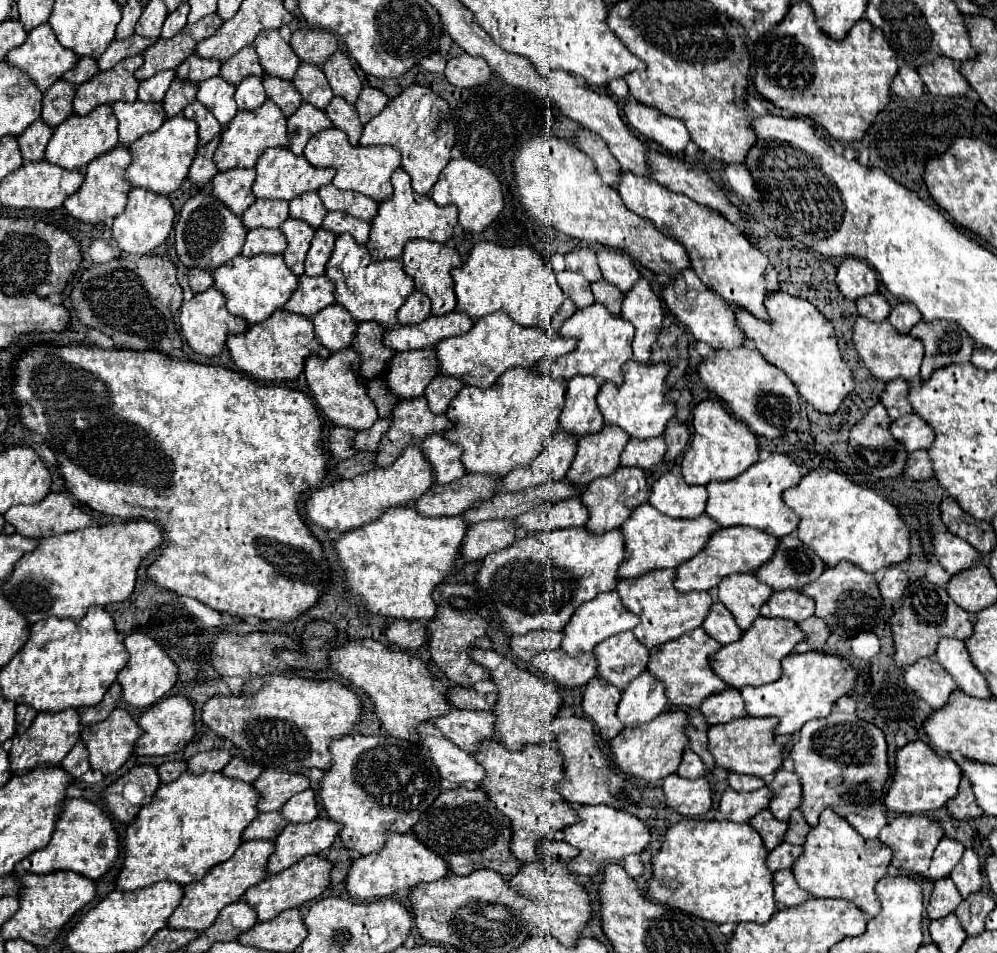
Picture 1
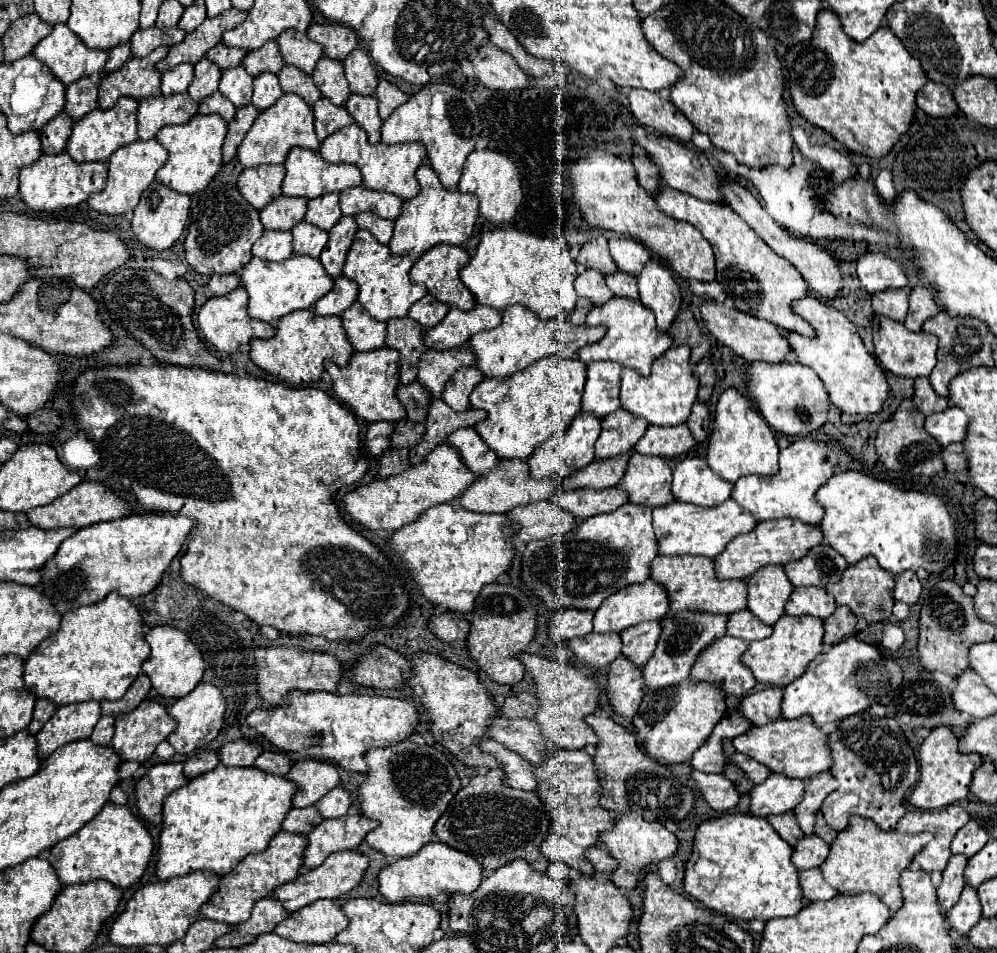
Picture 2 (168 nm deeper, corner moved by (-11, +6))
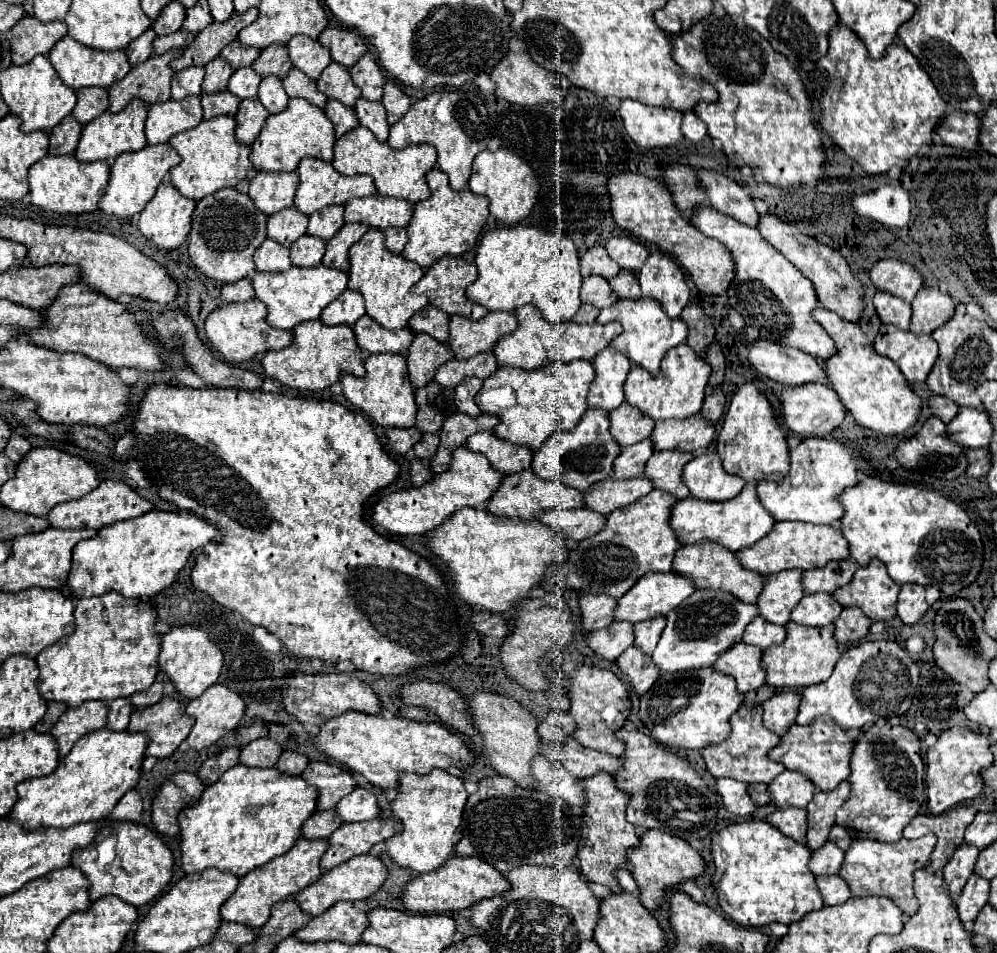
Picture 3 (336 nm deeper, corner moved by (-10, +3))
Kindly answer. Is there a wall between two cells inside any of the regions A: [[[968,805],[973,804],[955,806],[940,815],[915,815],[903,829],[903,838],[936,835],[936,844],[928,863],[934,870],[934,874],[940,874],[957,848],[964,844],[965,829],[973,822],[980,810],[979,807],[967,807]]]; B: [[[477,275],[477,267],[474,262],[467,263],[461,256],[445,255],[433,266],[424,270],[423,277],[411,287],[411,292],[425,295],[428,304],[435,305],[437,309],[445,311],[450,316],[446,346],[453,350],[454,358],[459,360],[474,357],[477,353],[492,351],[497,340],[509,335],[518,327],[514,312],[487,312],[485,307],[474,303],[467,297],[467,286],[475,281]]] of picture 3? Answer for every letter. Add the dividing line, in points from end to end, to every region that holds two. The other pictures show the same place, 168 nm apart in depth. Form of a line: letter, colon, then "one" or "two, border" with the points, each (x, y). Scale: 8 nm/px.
A: one
B: two, border (488, 312), (476, 320), (458, 314), (450, 316)

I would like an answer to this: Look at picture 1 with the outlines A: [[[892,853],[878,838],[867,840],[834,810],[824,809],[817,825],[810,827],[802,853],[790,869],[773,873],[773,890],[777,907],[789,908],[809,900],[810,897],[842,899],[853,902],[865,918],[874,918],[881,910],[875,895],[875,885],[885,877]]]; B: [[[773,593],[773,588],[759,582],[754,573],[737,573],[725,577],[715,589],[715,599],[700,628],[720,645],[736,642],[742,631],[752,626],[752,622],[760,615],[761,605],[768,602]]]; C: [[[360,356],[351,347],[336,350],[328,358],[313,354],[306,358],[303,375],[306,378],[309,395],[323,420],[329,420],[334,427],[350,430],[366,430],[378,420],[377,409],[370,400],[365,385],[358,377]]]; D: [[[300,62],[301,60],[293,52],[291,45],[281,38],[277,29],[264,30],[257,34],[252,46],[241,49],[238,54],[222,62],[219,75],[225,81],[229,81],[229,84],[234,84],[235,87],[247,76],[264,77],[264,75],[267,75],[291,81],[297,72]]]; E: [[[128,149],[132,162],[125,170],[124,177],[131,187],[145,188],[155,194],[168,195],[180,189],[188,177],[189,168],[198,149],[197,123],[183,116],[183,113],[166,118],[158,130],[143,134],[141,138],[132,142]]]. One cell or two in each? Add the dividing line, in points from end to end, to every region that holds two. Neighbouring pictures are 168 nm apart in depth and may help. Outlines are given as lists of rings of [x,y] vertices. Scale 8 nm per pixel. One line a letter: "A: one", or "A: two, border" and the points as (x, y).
A: two, border (790, 869), (794, 881), (810, 896)
B: two, border (715, 598), (732, 614), (736, 625), (741, 631)
C: one
D: two, border (253, 44), (258, 62), (264, 74)
E: one

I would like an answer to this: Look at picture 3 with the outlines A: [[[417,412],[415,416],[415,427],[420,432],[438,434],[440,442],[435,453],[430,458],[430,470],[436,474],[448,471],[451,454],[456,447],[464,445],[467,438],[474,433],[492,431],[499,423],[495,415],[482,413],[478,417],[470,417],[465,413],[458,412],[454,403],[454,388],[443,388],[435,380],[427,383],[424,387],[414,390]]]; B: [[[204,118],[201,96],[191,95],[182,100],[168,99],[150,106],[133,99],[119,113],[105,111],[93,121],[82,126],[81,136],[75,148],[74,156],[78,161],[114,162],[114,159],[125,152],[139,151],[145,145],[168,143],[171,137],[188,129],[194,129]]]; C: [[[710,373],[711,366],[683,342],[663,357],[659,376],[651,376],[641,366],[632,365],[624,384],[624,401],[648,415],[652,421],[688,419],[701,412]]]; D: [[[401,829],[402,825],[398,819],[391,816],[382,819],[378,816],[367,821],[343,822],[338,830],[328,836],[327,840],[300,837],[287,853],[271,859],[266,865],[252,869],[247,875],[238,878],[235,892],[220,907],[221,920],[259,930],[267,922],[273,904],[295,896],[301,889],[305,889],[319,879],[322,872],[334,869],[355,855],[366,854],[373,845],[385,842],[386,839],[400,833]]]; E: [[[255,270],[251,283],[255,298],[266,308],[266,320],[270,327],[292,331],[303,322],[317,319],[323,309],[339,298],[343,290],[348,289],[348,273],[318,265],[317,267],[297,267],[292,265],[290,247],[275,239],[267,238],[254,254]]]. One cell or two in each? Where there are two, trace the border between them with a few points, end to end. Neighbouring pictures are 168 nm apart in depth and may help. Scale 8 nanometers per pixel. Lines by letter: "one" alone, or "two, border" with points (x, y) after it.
A: two, border (457, 412), (453, 412), (443, 421), (438, 434)
B: two, border (148, 106), (143, 123), (143, 132), (148, 143)
C: one
D: two, border (327, 840), (326, 849), (319, 860), (319, 868), (322, 871)
E: two, border (292, 265), (279, 272), (269, 270), (256, 271)

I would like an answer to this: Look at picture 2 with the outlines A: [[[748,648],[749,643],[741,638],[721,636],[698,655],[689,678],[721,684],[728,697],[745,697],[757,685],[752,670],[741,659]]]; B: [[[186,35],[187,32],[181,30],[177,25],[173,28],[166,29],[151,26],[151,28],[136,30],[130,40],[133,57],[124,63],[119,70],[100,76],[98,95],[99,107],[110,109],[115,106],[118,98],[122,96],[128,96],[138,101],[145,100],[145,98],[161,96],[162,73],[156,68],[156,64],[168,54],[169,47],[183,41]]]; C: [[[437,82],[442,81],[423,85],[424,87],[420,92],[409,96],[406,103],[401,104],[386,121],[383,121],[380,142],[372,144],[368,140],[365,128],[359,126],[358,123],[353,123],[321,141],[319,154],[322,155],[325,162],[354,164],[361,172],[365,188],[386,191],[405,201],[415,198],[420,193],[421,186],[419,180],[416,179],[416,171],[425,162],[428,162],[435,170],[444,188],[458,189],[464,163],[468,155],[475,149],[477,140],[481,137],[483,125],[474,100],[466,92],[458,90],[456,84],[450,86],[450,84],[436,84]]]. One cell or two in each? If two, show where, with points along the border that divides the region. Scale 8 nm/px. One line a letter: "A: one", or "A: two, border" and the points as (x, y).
A: one
B: two, border (168, 47), (160, 45), (146, 55), (133, 57)
C: two, border (380, 141), (390, 144), (419, 141), (425, 148), (427, 161)

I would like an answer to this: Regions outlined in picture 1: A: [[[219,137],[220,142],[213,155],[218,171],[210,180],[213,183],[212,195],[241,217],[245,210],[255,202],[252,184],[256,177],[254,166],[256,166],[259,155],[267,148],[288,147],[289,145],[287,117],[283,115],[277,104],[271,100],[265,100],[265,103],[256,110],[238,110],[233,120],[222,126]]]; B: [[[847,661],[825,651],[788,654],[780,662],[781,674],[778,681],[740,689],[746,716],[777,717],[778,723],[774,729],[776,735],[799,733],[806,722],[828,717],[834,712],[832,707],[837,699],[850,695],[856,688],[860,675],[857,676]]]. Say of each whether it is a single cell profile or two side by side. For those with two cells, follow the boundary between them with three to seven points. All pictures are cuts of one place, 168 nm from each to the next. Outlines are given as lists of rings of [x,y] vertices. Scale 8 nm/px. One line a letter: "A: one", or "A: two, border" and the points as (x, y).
A: two, border (253, 169), (237, 166), (218, 171)
B: one

